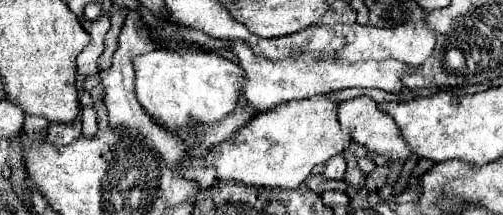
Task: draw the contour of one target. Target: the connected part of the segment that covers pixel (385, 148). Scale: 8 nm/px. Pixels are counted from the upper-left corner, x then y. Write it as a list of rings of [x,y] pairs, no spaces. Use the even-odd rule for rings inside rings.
[[[359,96],[359,98],[353,98],[353,100],[347,100],[347,102],[341,102],[339,104],[339,124],[343,130],[347,130],[351,134],[351,138],[365,146],[369,152],[375,152],[375,154],[381,154],[385,156],[389,162],[407,162],[409,158],[415,158],[415,152],[411,148],[407,148],[409,144],[403,140],[401,136],[401,130],[399,126],[395,124],[395,120],[391,116],[387,116],[385,112],[381,112],[377,108],[377,102],[371,100],[369,96]]]

